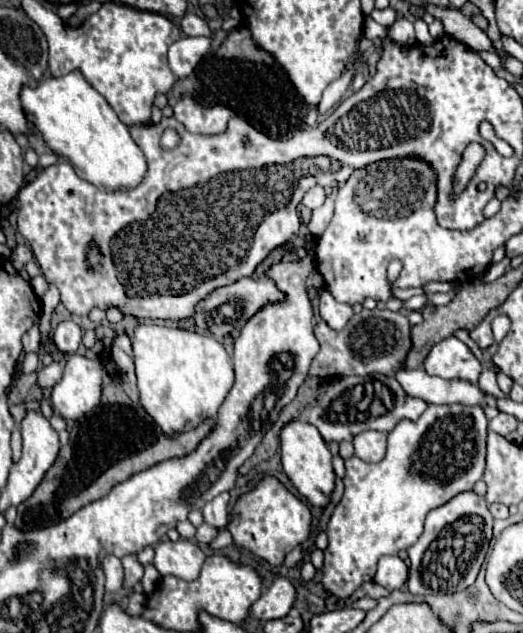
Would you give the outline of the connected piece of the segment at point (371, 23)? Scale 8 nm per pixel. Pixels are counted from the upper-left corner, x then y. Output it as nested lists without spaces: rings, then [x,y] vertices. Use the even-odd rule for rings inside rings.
[[[366,17],[366,19],[364,19],[362,35],[364,35],[366,39],[382,39],[382,37],[386,35],[386,27],[382,27],[380,23],[376,23],[372,17]]]

